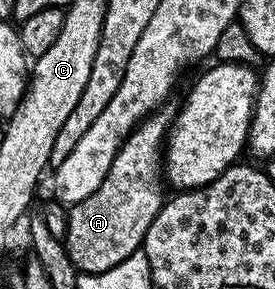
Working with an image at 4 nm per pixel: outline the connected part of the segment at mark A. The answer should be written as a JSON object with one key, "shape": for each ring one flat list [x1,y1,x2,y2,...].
{"shape":[[165,111,150,113,119,147,111,171,107,171,107,179,103,179,87,199,68,210,63,242,71,263,81,273,107,271,144,246,147,231,167,200,163,150,170,124,170,114,165,114]]}

